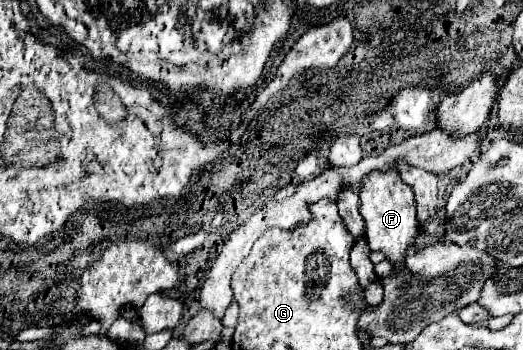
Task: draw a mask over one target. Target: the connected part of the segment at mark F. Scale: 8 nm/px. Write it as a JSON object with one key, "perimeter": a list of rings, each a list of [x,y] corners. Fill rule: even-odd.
{"perimeter":[[[395,166],[389,170],[373,170],[363,176],[359,186],[359,210],[365,220],[365,236],[369,248],[385,252],[385,258],[401,268],[401,256],[405,256],[405,252],[411,248],[417,232],[417,218],[413,190],[401,180],[401,174]]]}

